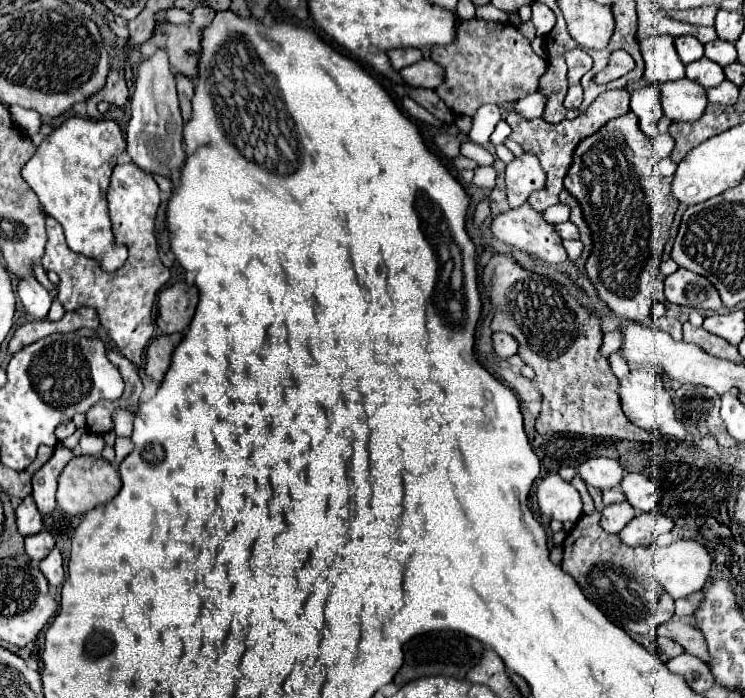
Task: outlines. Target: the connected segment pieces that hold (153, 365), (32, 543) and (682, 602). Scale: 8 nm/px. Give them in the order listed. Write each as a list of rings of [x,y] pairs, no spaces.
[[[174,334],[174,336],[158,336],[154,338],[148,348],[146,348],[146,364],[144,370],[150,378],[154,378],[156,382],[160,382],[170,366],[170,356],[176,348],[176,344],[180,342],[182,334]]]
[[[46,530],[26,538],[26,554],[34,562],[40,562],[44,556],[48,556],[52,548],[54,548],[54,536],[50,532],[46,532]]]
[[[696,592],[696,594],[690,594],[686,598],[676,600],[676,616],[690,616],[690,614],[694,614],[698,610],[702,598],[704,598],[704,594]]]

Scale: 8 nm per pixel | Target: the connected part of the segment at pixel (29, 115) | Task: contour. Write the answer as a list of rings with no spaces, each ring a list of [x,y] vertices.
[[[10,106],[8,110],[10,110],[10,116],[12,116],[12,120],[20,132],[24,132],[28,136],[34,136],[38,132],[40,116],[34,110],[26,110],[22,106]]]

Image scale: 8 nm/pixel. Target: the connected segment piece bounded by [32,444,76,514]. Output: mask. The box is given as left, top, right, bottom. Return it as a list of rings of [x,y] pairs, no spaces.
[[[56,444],[54,456],[40,468],[40,472],[34,474],[34,478],[32,478],[32,486],[34,486],[32,498],[36,500],[36,506],[42,514],[50,514],[56,508],[54,494],[56,494],[56,488],[58,488],[58,476],[72,458],[76,458],[72,448],[68,448],[64,444]]]

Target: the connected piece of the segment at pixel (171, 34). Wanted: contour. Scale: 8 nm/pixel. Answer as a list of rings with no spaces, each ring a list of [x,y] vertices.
[[[196,6],[190,12],[192,20],[188,24],[156,24],[152,36],[142,44],[142,56],[152,56],[156,48],[164,46],[170,54],[172,72],[180,72],[196,78],[196,64],[200,52],[200,34],[206,26],[206,18],[214,16],[214,10],[208,6]]]

